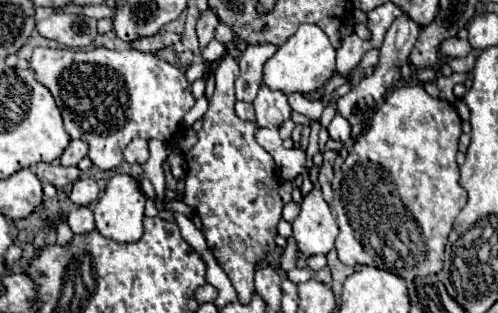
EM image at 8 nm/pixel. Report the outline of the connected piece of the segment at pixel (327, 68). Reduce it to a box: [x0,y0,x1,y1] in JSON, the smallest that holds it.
[264,25,336,93]

